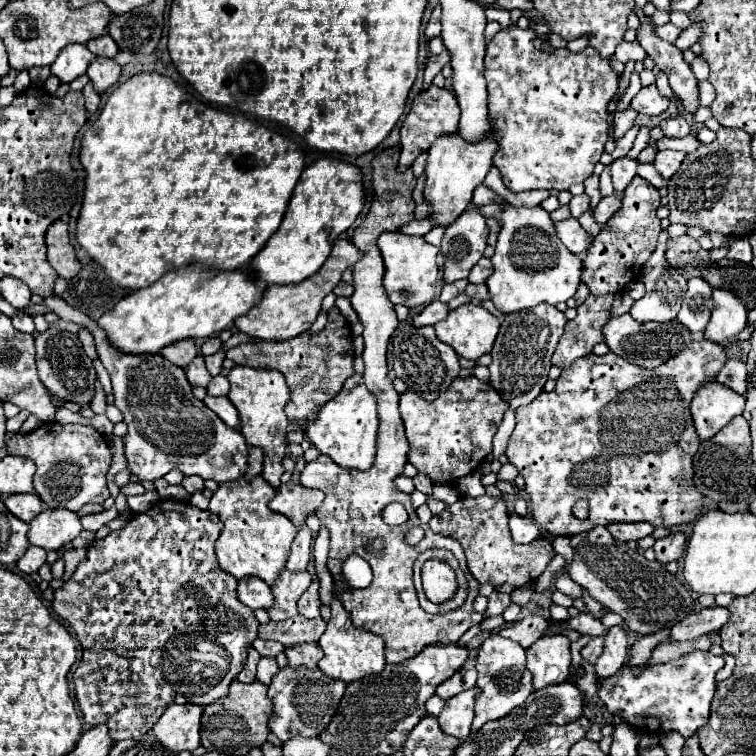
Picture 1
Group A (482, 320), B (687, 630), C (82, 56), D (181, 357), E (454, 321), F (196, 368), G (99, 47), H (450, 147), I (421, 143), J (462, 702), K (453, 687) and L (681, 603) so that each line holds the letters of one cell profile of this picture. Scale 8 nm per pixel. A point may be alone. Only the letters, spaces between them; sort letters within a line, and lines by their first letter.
A E
B
C
D
F
G
H
I
J
K
L

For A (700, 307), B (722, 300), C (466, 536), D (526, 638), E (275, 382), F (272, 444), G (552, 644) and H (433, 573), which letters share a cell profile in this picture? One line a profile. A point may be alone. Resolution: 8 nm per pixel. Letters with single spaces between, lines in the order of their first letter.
A
B
C
D
E F
G
H

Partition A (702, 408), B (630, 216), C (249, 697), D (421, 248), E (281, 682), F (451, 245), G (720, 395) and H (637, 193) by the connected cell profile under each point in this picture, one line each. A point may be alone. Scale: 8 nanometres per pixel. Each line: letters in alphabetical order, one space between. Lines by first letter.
A G
B H
C
D
E
F

